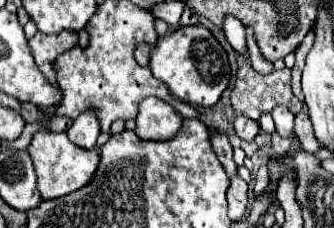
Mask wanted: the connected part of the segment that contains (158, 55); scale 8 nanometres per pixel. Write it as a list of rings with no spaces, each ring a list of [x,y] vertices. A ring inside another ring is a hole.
[[[202,25],[180,27],[160,37],[150,57],[150,69],[156,79],[168,85],[172,95],[196,107],[216,105],[230,81],[230,67],[226,61],[226,53],[222,45],[214,39],[214,35]]]

